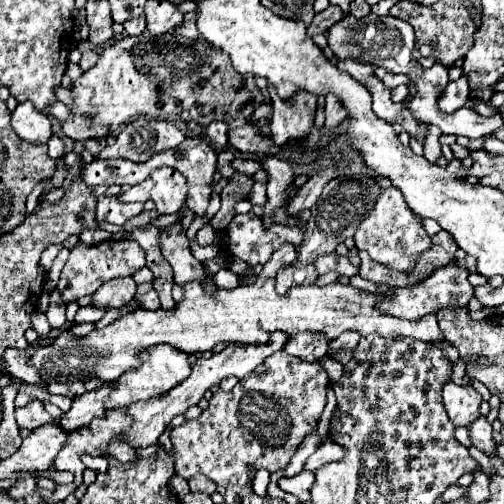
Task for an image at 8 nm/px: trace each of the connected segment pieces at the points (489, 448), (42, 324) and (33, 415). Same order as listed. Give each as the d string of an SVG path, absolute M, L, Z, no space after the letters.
M480 416L480 418L476 418L476 422L468 424L468 432L470 432L472 444L474 444L478 450L482 450L482 452L488 454L488 456L494 456L494 454L496 454L496 452L494 452L496 442L492 440L492 424L488 422L486 416Z
M32 312L32 316L30 316L30 320L32 320L32 328L36 330L39 337L46 337L46 334L50 332L50 324L46 319L44 312Z
M30 400L28 406L24 408L16 408L16 422L20 428L28 428L28 430L34 430L42 424L48 424L52 422L50 414L42 408L42 402L40 400Z

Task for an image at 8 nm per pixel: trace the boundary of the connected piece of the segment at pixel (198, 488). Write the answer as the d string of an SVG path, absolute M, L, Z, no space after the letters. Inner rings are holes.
M194 476L194 478L188 480L188 484L190 484L192 492L202 492L202 494L208 494L208 496L212 496L216 492L216 484L212 484L212 480L208 480L204 476Z

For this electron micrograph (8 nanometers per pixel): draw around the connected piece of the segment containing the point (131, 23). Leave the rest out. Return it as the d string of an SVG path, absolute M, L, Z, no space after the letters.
M138 16L138 18L132 18L132 20L126 20L126 22L124 22L126 34L132 34L132 36L142 34L144 28L146 28L146 18L144 18L144 16Z

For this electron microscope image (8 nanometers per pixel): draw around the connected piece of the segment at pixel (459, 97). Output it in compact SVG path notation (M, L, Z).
M464 76L454 80L454 82L448 82L448 86L444 88L442 96L438 98L440 110L454 112L454 110L462 108L468 102L468 98L470 98L468 94L470 94L470 88L468 88L468 80Z

